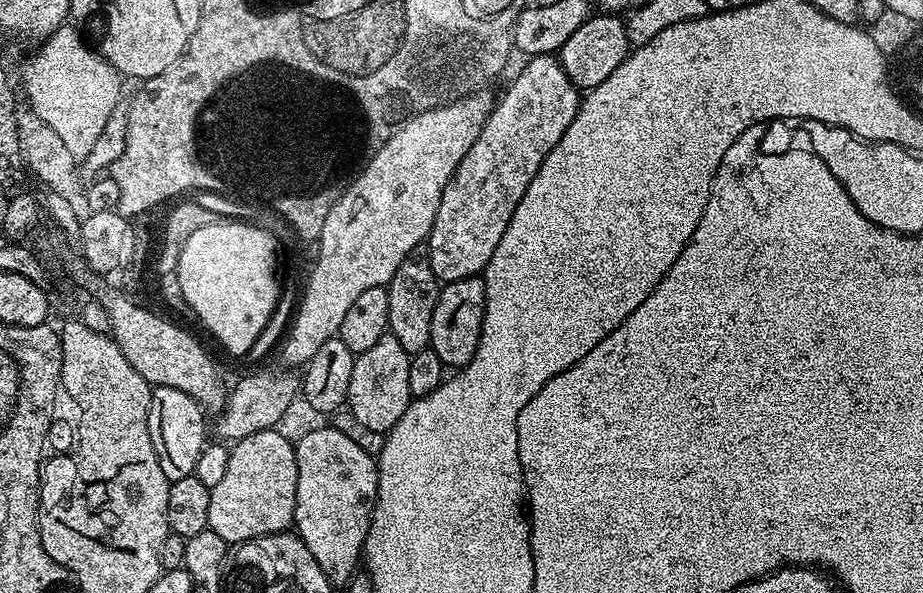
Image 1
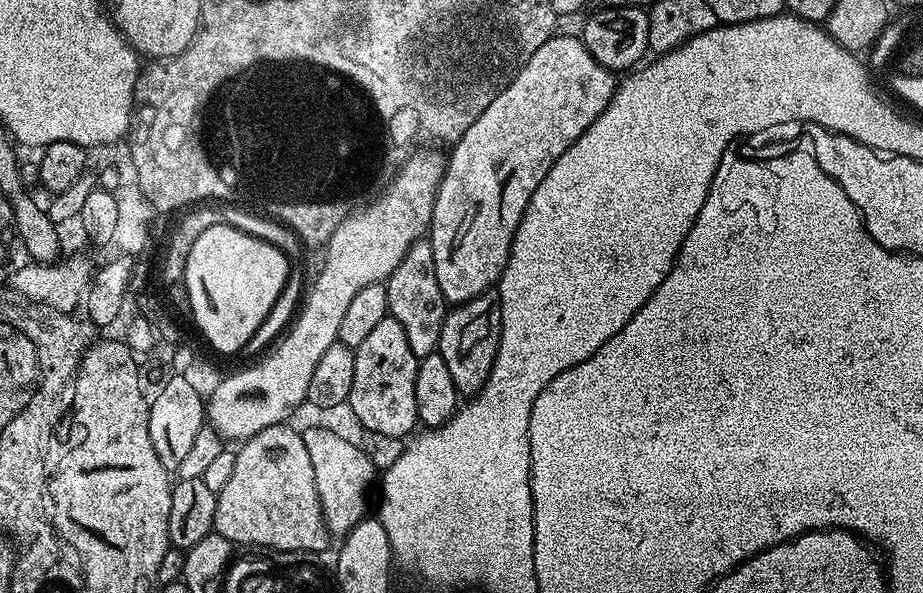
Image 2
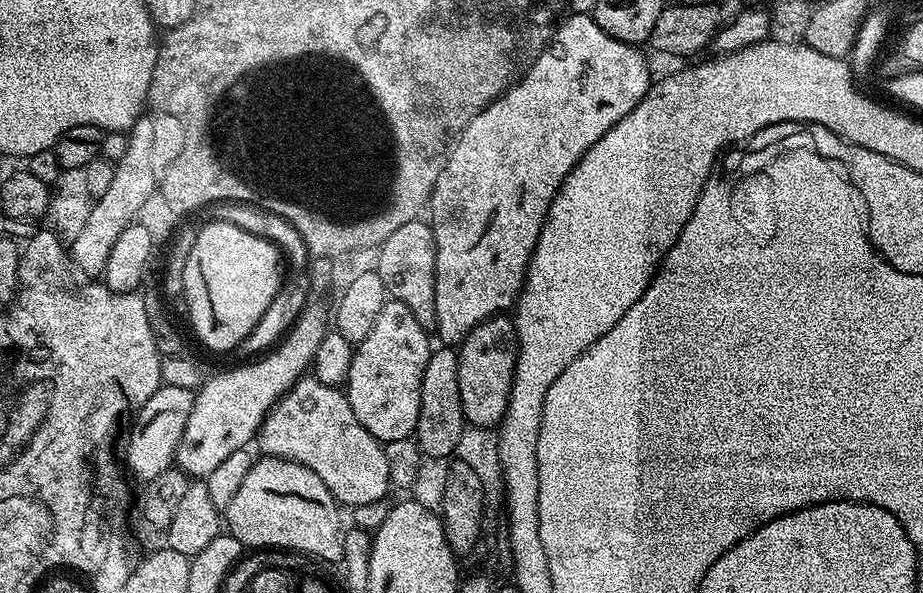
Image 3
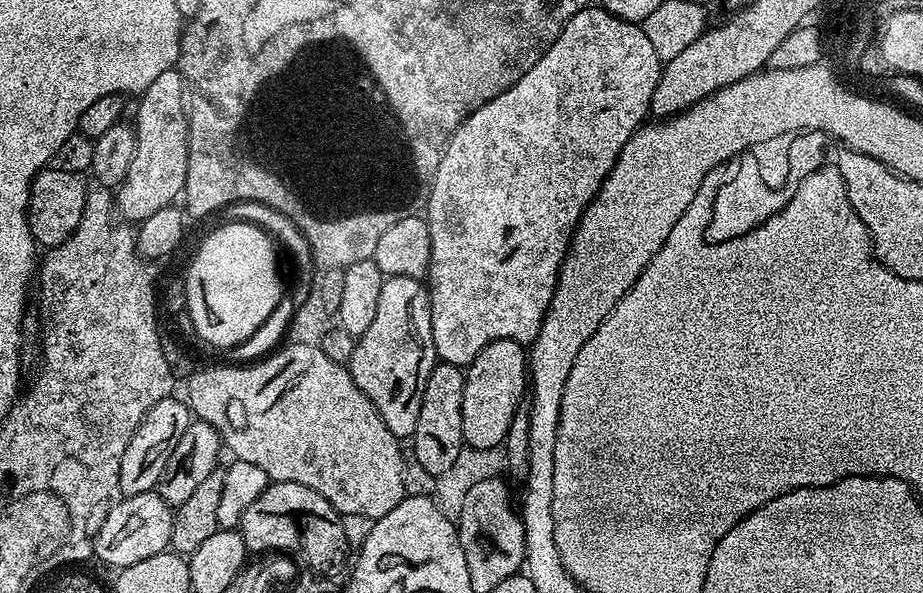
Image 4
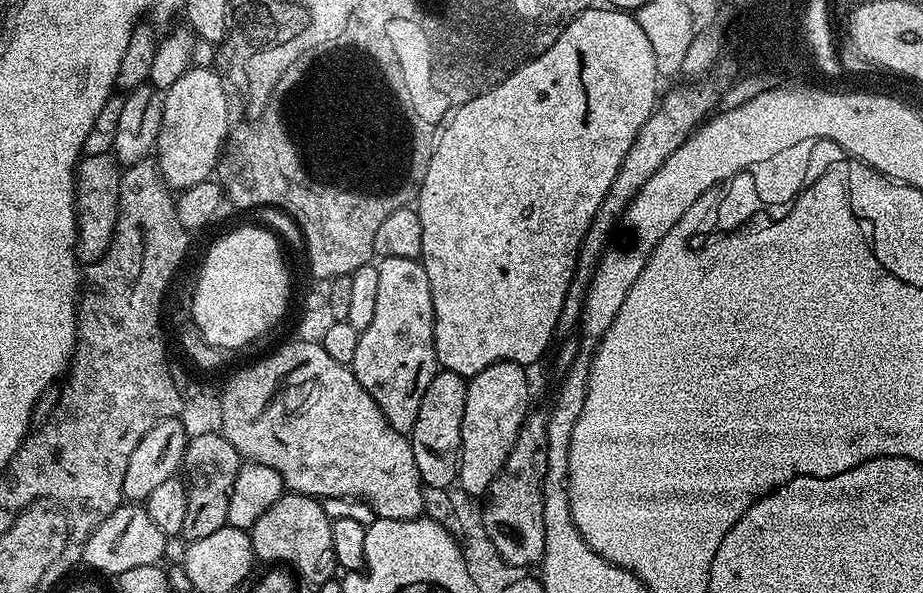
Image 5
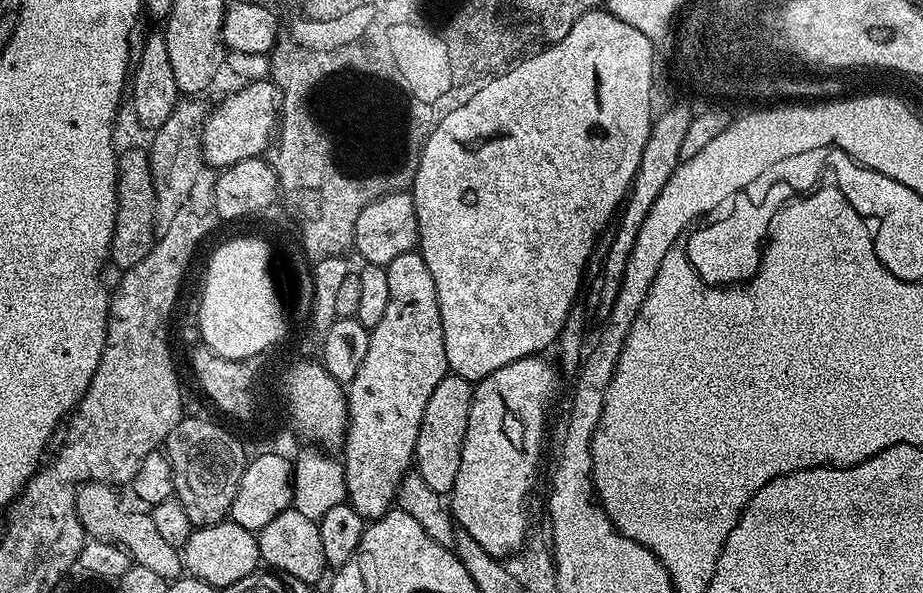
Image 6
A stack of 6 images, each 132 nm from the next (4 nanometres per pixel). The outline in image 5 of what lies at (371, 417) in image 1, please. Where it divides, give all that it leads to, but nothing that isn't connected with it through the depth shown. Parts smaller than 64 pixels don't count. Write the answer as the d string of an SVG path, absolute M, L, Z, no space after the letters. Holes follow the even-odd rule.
M383 257L376 264L378 270L378 299L374 318L370 326L360 333L358 351L350 365L358 382L378 402L382 414L394 426L394 430L405 434L411 433L414 418L418 418L418 406L422 406L422 394L426 394L426 386L435 378L438 365L434 350L434 302L430 294L430 278L426 278L426 270L417 258Z

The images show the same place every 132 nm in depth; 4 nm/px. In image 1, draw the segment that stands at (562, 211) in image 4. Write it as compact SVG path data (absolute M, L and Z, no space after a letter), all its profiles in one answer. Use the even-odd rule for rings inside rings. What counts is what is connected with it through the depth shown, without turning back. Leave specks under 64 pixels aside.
M555 55L533 56L527 63L513 78L504 97L495 101L488 121L482 126L482 134L478 134L478 142L470 146L470 154L462 158L446 190L442 190L442 202L438 202L438 214L434 214L434 226L426 241L426 258L436 279L441 282L483 273L502 234L506 234L506 226L510 226L510 218L514 218L518 202L522 202L522 194L526 194L526 186L534 182L534 174L538 174L542 162L546 162L546 154L558 146L562 134L566 134L566 126L574 122L580 109L581 89L573 84L568 71Z

